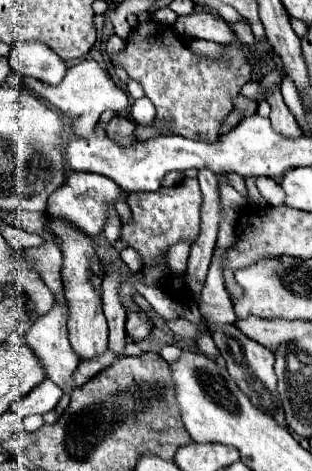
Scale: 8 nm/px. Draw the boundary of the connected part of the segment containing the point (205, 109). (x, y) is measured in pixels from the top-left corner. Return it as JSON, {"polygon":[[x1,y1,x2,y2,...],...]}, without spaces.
{"polygon":[[154,19,144,21,138,27,134,27,130,37,126,39,124,51,120,51,116,55,116,63,122,65,126,69,126,73,144,87,146,97,156,107,156,115,160,119,168,117,168,121,172,121,172,133,174,135,182,135,182,137,196,139,196,141,218,141,220,123,224,121,224,117,234,107,232,97,236,97,238,91,242,89,242,85,250,81,250,71,252,71,252,63,250,63,248,55,244,53,244,49,226,47,224,59,220,59,220,61,202,59,202,57,196,57,192,51,186,49,182,39,174,35,172,27,166,27]]}

